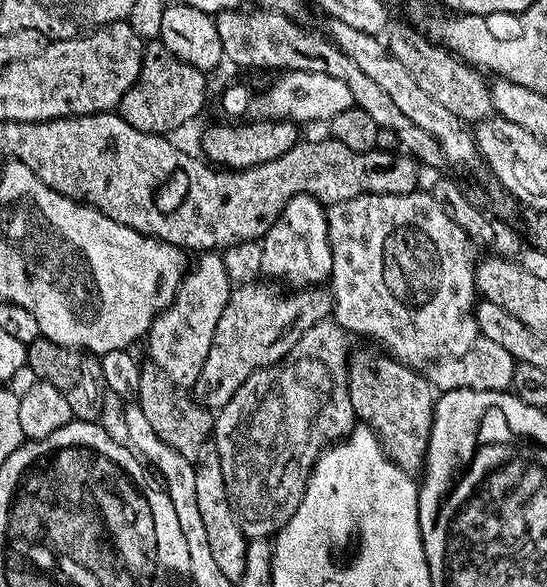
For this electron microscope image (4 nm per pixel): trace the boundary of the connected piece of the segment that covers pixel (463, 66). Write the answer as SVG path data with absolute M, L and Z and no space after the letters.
M392 23L387 31L387 45L390 52L416 79L417 86L428 92L442 107L448 108L464 123L476 124L494 115L492 96L486 77L478 70L455 57L446 48L431 40L414 25Z

